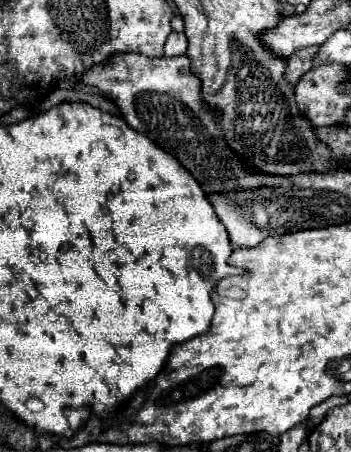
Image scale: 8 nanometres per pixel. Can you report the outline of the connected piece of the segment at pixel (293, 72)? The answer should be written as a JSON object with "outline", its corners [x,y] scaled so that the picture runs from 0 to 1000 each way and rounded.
{"outline":[[[889,102],[889,106],[866,106],[843,119],[832,119],[815,137],[815,159],[809,159],[809,173],[826,181],[832,195],[843,195],[838,186],[855,177],[860,164],[872,164],[883,150],[889,150],[889,124],[900,119],[906,102]]]}

